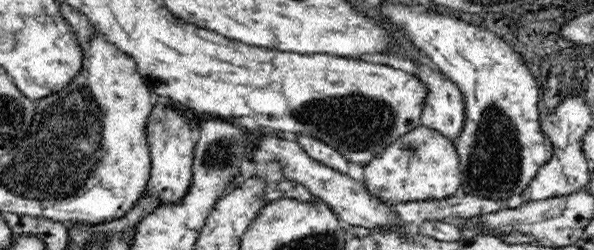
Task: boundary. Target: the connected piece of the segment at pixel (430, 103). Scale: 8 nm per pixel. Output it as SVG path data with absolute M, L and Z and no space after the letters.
M415 63L415 67L414 75L418 75L428 88L421 125L440 133L450 141L456 141L466 119L463 92L456 83L444 79L434 69L418 63Z

